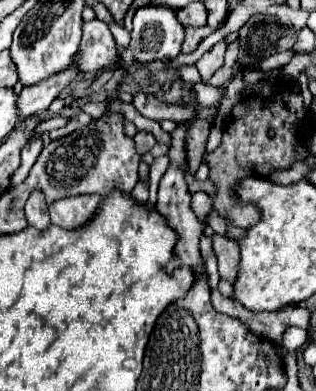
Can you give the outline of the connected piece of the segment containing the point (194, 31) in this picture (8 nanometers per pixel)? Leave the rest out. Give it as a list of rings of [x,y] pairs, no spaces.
[[[188,27],[186,29],[186,39],[182,43],[182,53],[192,53],[200,45],[204,37],[208,37],[215,29],[212,27]]]

